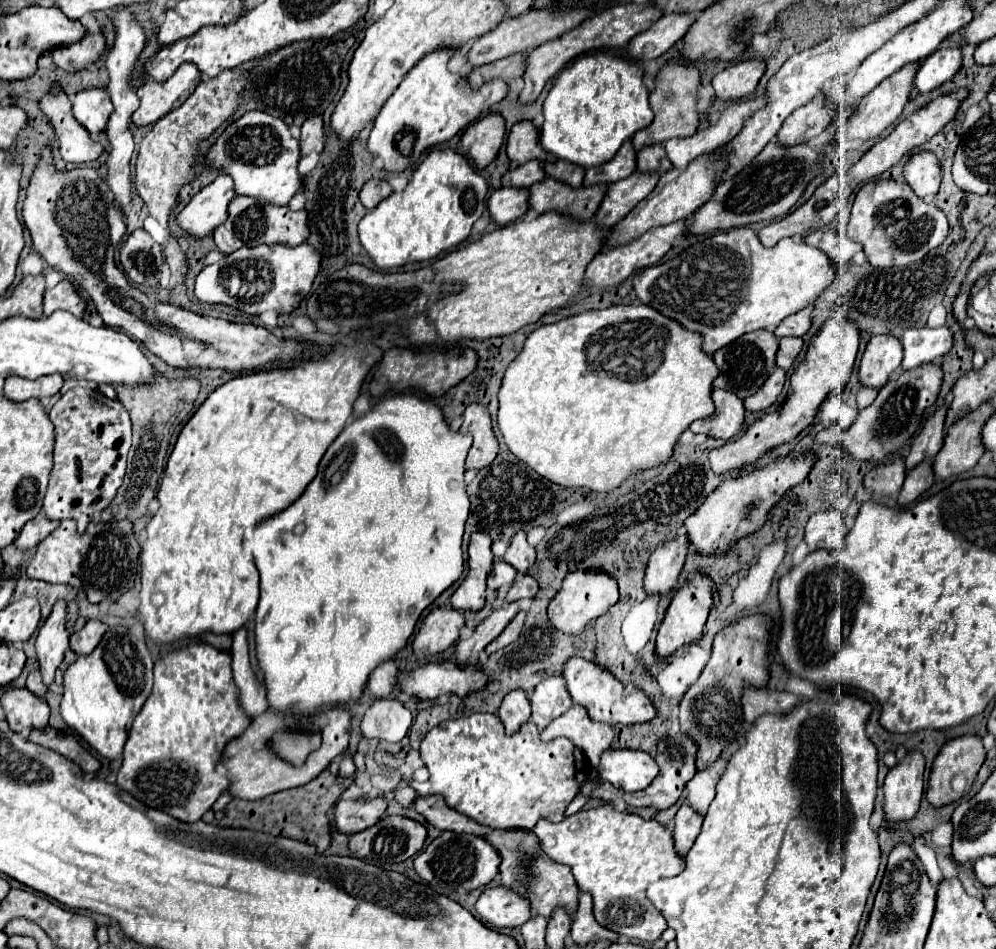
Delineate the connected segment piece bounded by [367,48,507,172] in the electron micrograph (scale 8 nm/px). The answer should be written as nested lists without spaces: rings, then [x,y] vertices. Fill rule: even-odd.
[[[447,48],[445,50],[437,50],[437,52],[431,52],[427,54],[405,78],[403,82],[399,84],[399,88],[389,96],[389,100],[385,102],[385,106],[381,108],[379,116],[375,118],[375,126],[369,134],[369,140],[367,140],[367,148],[369,152],[379,158],[383,162],[383,170],[385,172],[405,172],[407,168],[411,168],[419,156],[427,150],[427,148],[433,148],[437,144],[443,144],[447,140],[451,140],[459,130],[467,128],[473,120],[477,120],[485,110],[489,110],[495,102],[501,102],[507,94],[507,84],[503,80],[493,80],[485,86],[481,86],[479,90],[471,90],[467,80],[463,80],[459,74],[451,74],[447,70],[447,62],[449,58],[453,56],[453,50],[449,52]],[[463,80],[463,86],[457,88],[457,84]]]

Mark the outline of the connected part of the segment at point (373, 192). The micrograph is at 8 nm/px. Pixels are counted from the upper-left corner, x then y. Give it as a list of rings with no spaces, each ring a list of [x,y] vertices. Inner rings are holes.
[[[373,178],[373,180],[369,180],[369,182],[363,186],[359,198],[361,198],[361,202],[363,202],[363,206],[365,206],[367,210],[373,210],[379,202],[383,202],[383,200],[385,200],[387,196],[391,196],[391,194],[393,194],[393,190],[391,190],[391,186],[389,186],[387,180]]]

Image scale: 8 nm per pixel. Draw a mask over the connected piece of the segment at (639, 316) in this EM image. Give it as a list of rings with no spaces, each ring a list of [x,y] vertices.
[[[617,304],[615,316],[607,314],[607,310],[611,310],[611,308],[613,306],[609,306],[605,310],[585,310],[581,314],[563,318],[555,324],[545,324],[545,326],[537,328],[535,332],[529,334],[521,354],[509,364],[509,368],[505,370],[505,376],[503,376],[503,384],[499,390],[497,422],[499,422],[501,434],[505,436],[505,444],[529,468],[533,468],[537,474],[545,476],[547,480],[551,480],[559,486],[583,486],[593,492],[613,492],[629,476],[667,462],[671,458],[675,442],[691,426],[691,422],[695,422],[699,418],[707,418],[715,412],[711,392],[713,392],[713,380],[719,376],[719,370],[717,370],[717,364],[713,362],[713,356],[709,356],[701,348],[703,336],[699,336],[699,332],[685,330],[679,322],[663,316],[661,312],[655,312],[655,308],[651,308],[647,304]]]

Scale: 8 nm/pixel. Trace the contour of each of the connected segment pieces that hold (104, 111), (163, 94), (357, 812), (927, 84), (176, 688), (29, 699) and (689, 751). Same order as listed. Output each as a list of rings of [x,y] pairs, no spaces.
[[[103,88],[81,90],[73,100],[73,116],[91,134],[99,134],[101,130],[105,130],[111,112],[113,112],[113,104]]]
[[[185,62],[177,68],[177,72],[165,82],[145,82],[137,88],[137,96],[141,100],[139,108],[133,112],[133,122],[137,126],[147,126],[167,112],[175,110],[201,82],[201,72],[195,64]]]
[[[375,798],[369,802],[363,800],[339,800],[335,808],[335,826],[343,834],[357,834],[379,822],[385,812],[385,798]]]
[[[939,48],[927,56],[923,64],[917,68],[917,76],[913,80],[913,90],[919,94],[931,92],[941,86],[945,80],[953,78],[961,68],[961,50],[959,48]]]
[[[191,644],[183,650],[175,650],[175,652],[169,652],[165,658],[161,658],[159,662],[155,662],[155,686],[153,686],[153,692],[151,692],[151,698],[145,702],[143,706],[143,712],[137,714],[135,722],[131,724],[131,730],[129,730],[129,738],[127,738],[127,744],[125,744],[125,756],[123,756],[123,766],[117,774],[117,786],[123,788],[125,792],[129,792],[131,796],[135,796],[137,800],[141,800],[143,804],[147,804],[149,808],[155,808],[155,810],[161,810],[177,820],[183,820],[183,822],[197,822],[211,806],[213,802],[221,796],[221,792],[225,790],[225,776],[221,776],[217,772],[217,762],[219,762],[219,756],[221,756],[221,750],[223,746],[239,736],[247,724],[251,720],[239,710],[237,706],[237,688],[233,684],[233,674],[231,674],[231,654],[229,652],[219,652],[215,650],[213,646],[209,644]]]
[[[27,688],[7,690],[1,696],[1,706],[7,714],[7,722],[13,732],[47,728],[49,704],[33,692],[27,692]]]
[[[673,730],[669,736],[665,736],[659,744],[657,744],[657,756],[655,756],[655,760],[657,760],[657,764],[659,764],[659,774],[657,774],[657,778],[645,788],[645,790],[641,790],[641,792],[633,792],[633,794],[627,794],[627,792],[623,792],[621,788],[615,788],[613,784],[607,784],[607,782],[603,782],[601,786],[597,786],[597,788],[593,788],[591,784],[585,784],[583,788],[581,788],[581,792],[583,794],[591,794],[591,798],[601,798],[601,800],[605,800],[605,802],[613,802],[613,800],[617,800],[617,798],[621,798],[621,800],[625,800],[629,806],[655,806],[657,810],[667,810],[667,808],[671,808],[677,800],[679,800],[679,796],[681,796],[681,792],[683,792],[683,788],[685,788],[685,784],[695,776],[695,752],[697,752],[697,746],[693,744],[693,740],[689,738],[689,736],[685,736],[683,732],[679,732],[679,730]]]

